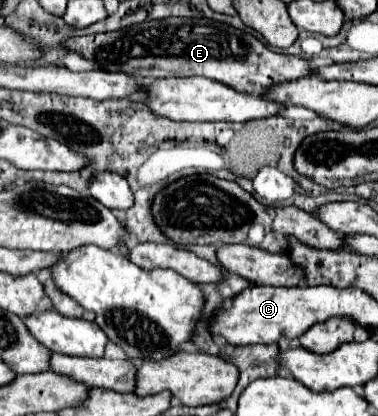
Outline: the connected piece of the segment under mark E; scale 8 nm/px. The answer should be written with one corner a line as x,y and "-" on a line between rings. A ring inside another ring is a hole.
164,18
164,20
150,20
144,24
136,24
128,30
118,32
104,32
104,34
90,34
82,38
72,38
66,42
66,46
84,58
98,62
100,68
112,70
112,72
126,72
140,80
150,78
170,78
170,76
206,76
210,80
224,82
240,92
256,92
264,94
274,84
298,80
304,76
312,76
312,68
308,60
300,56
286,56
272,52
252,30
238,30
228,24
208,20
208,18

